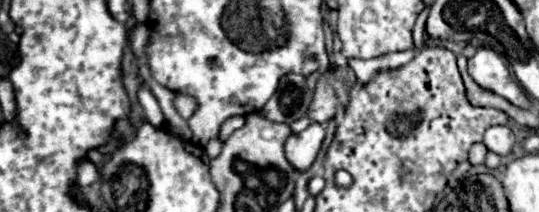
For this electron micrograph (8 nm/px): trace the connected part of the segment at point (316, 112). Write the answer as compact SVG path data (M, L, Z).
M332 70L324 72L316 84L316 90L314 90L314 100L310 104L310 110L308 110L308 116L318 122L318 124L324 124L328 122L330 118L334 118L342 98L344 98L346 90L344 86L340 84L340 80L334 76Z

